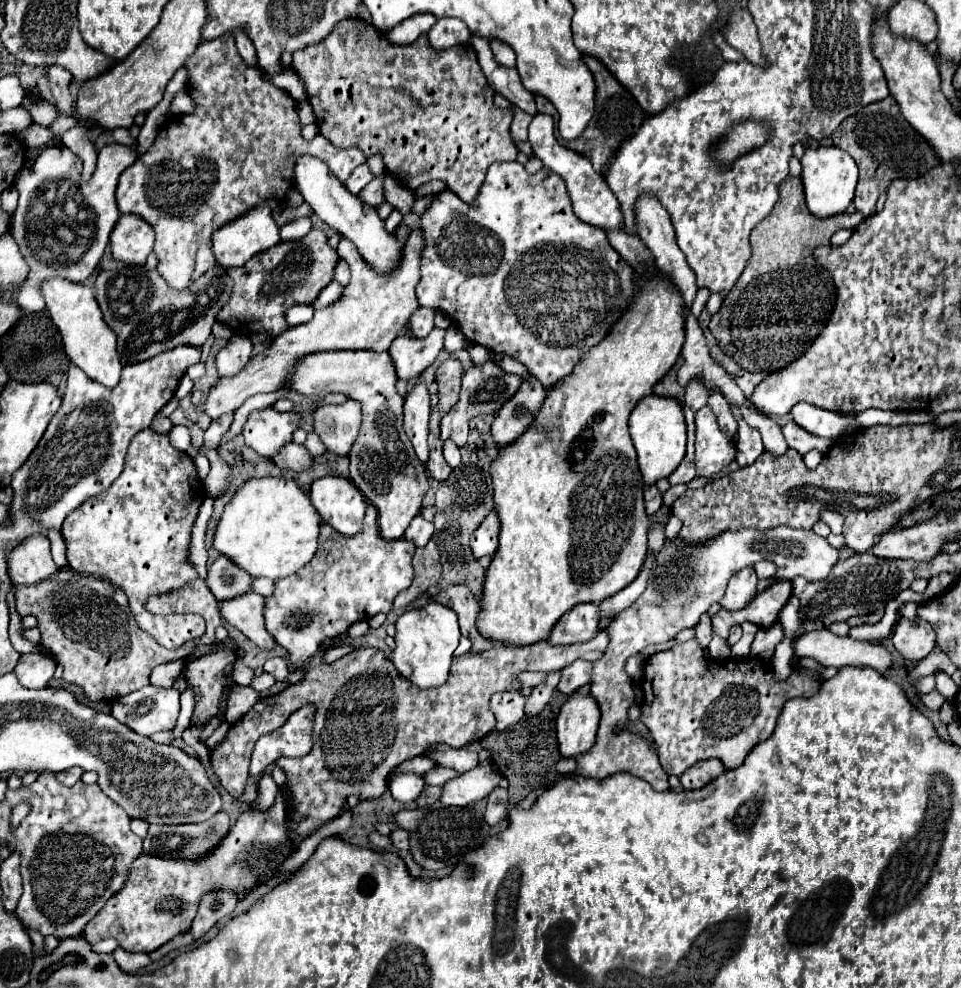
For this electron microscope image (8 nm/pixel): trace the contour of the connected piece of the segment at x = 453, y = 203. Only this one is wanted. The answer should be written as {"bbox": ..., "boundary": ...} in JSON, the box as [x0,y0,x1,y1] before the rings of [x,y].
{"bbox":[417,161,639,391],"boundary":[[[517,161],[493,163],[487,169],[487,177],[485,177],[483,187],[481,187],[473,205],[463,203],[453,191],[443,191],[443,193],[435,195],[433,205],[423,213],[421,229],[425,233],[425,251],[423,251],[423,261],[421,261],[421,281],[417,285],[419,305],[435,309],[435,311],[443,311],[451,319],[453,325],[457,323],[457,327],[461,329],[461,333],[465,335],[465,339],[469,343],[483,345],[491,353],[503,353],[503,355],[509,355],[509,357],[521,361],[529,369],[529,373],[533,377],[537,377],[539,383],[543,383],[545,391],[551,391],[555,387],[555,383],[563,381],[565,377],[569,377],[575,371],[575,367],[583,361],[585,351],[589,351],[591,347],[595,347],[609,335],[611,327],[615,323],[619,323],[619,319],[623,317],[623,313],[627,311],[631,301],[637,299],[637,295],[639,295],[635,271],[609,245],[607,233],[603,229],[591,227],[577,219],[577,215],[571,211],[571,197],[567,195],[567,189],[563,187],[563,179],[559,179],[559,175],[555,175],[547,167],[543,167],[535,175],[529,175],[523,169],[523,165]]]}

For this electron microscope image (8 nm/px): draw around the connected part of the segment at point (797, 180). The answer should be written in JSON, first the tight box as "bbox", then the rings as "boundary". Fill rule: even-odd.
{"bbox":[709,175,865,373],"boundary":[[[789,175],[781,183],[779,201],[775,203],[775,209],[751,233],[753,255],[741,279],[729,291],[721,309],[715,315],[711,315],[709,323],[709,329],[715,335],[721,349],[729,353],[741,369],[747,367],[749,371],[763,373],[779,371],[781,367],[785,367],[785,363],[793,363],[795,359],[799,359],[799,355],[803,355],[803,351],[807,351],[807,347],[815,341],[815,335],[819,335],[819,331],[827,325],[827,319],[831,317],[831,307],[835,307],[835,283],[831,283],[831,275],[827,275],[827,269],[815,263],[813,251],[819,245],[827,245],[835,231],[853,231],[863,219],[865,217],[859,213],[839,213],[835,217],[819,219],[807,211],[801,177]]]}

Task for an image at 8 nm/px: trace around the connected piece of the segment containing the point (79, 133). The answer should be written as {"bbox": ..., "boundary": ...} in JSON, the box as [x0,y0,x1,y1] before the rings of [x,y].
{"bbox":[61,125,97,181],"boundary":[[[77,125],[69,131],[65,131],[61,135],[61,141],[65,147],[69,147],[75,155],[79,155],[83,159],[83,173],[81,173],[81,179],[83,181],[89,181],[93,171],[95,171],[95,163],[97,163],[97,149],[95,145],[85,137],[85,131],[87,127],[85,125]]]}

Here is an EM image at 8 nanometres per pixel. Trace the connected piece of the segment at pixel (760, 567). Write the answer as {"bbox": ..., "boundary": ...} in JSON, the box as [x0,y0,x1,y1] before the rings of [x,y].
{"bbox":[753,561,775,579],"boundary":[[[759,561],[753,565],[753,569],[757,571],[757,577],[759,579],[767,579],[767,577],[775,577],[775,563],[769,563],[769,561]]]}

